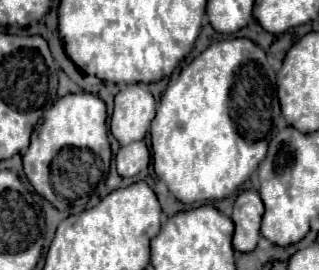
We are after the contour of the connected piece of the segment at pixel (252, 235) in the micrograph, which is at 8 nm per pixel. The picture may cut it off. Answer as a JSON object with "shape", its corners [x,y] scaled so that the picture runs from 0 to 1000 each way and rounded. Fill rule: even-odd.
{"shape":[[[765,704],[734,756],[727,822],[740,837],[727,911],[746,933],[790,933],[815,881],[815,815],[828,793],[828,756],[803,704]]]}

